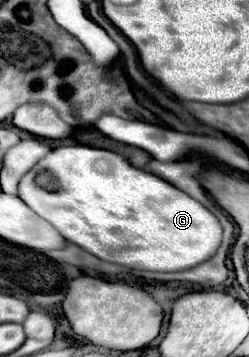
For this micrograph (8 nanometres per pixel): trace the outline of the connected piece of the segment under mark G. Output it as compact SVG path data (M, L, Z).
M85 144L53 148L19 182L19 198L81 248L83 226L89 228L93 242L99 242L89 250L93 256L133 270L189 270L209 260L221 244L223 228L203 204L159 176L133 168L119 154Z

